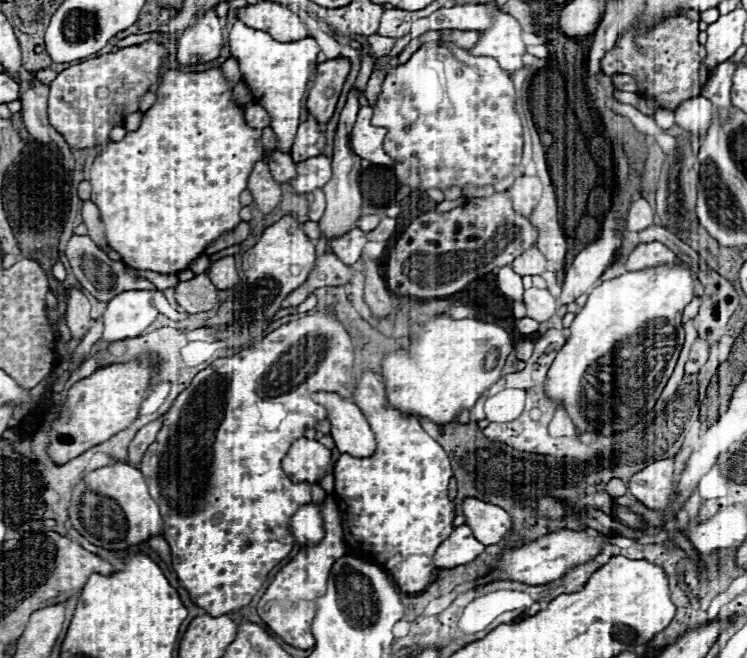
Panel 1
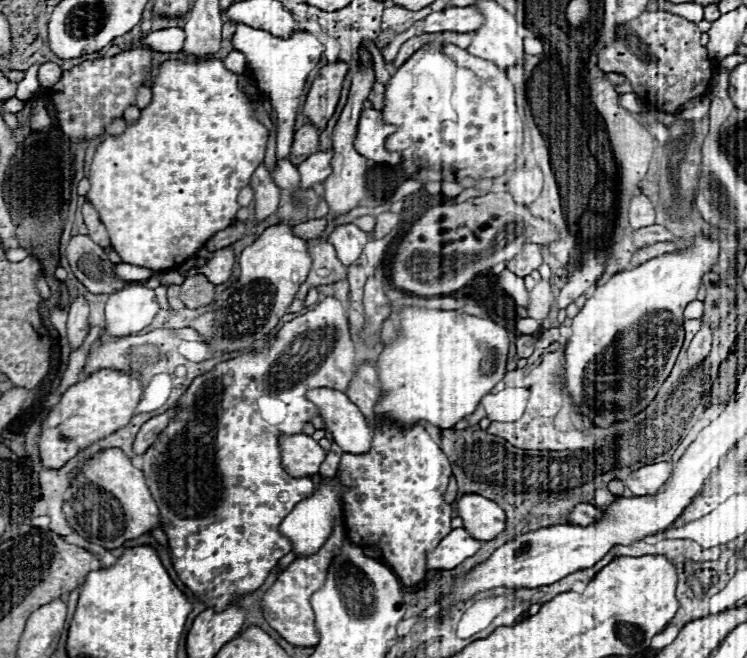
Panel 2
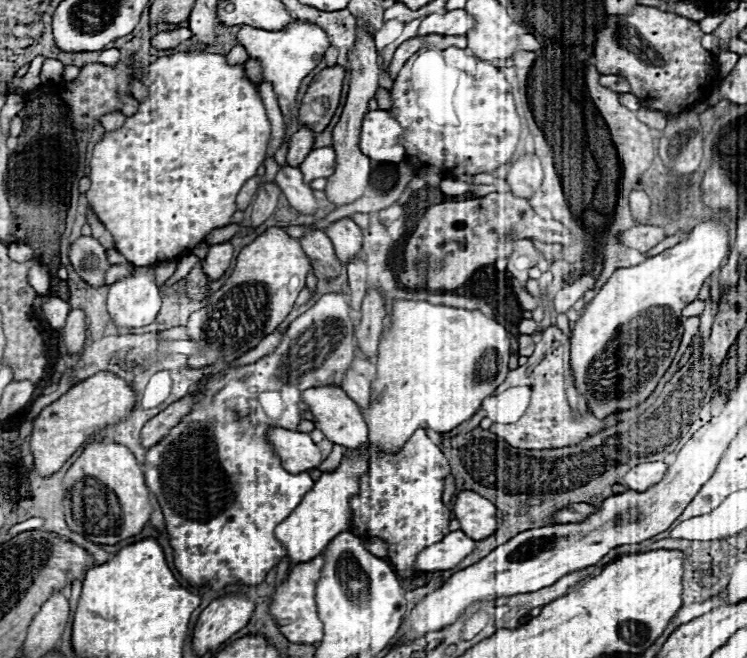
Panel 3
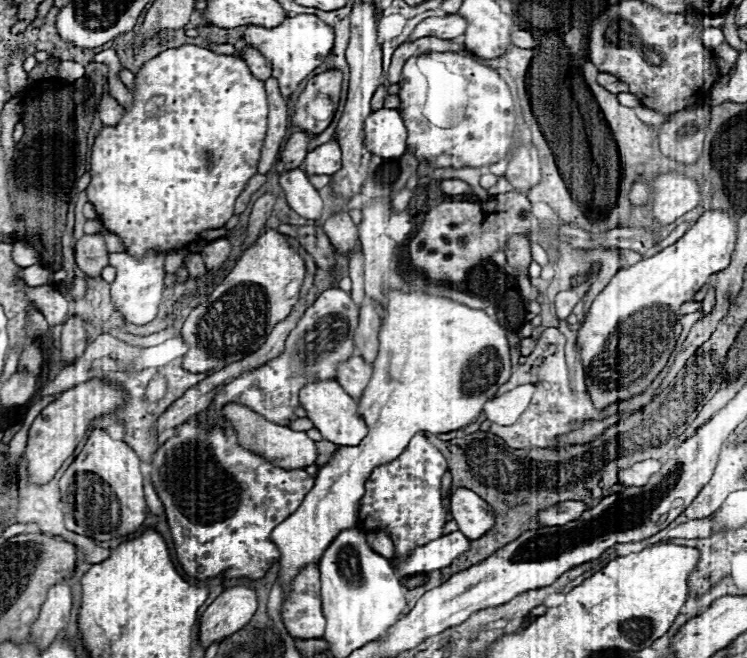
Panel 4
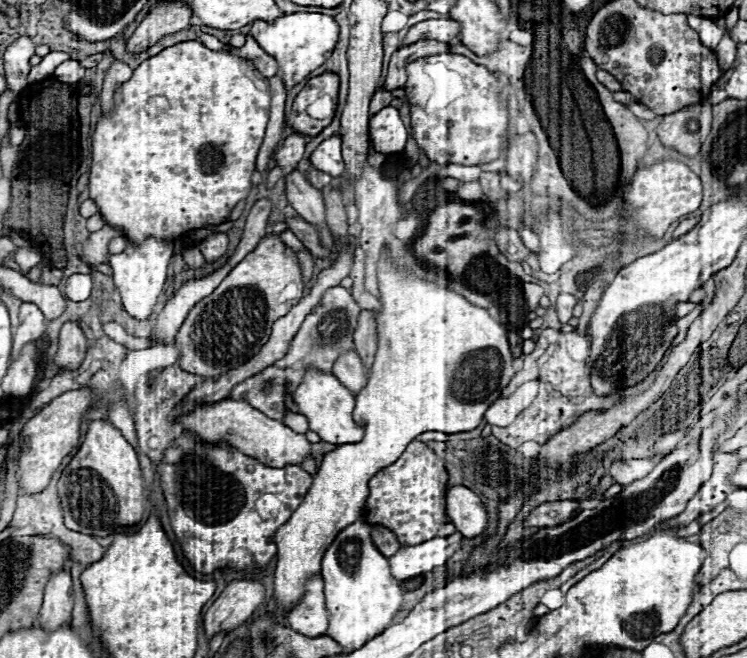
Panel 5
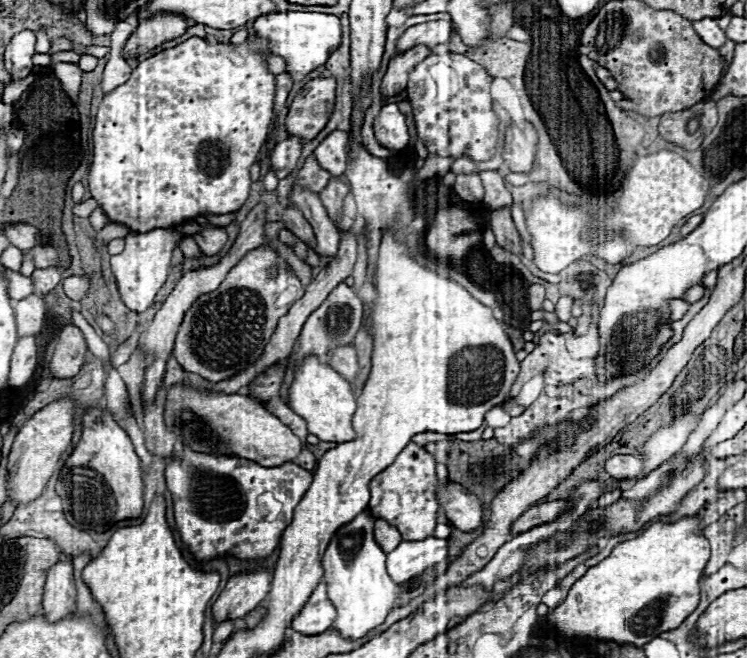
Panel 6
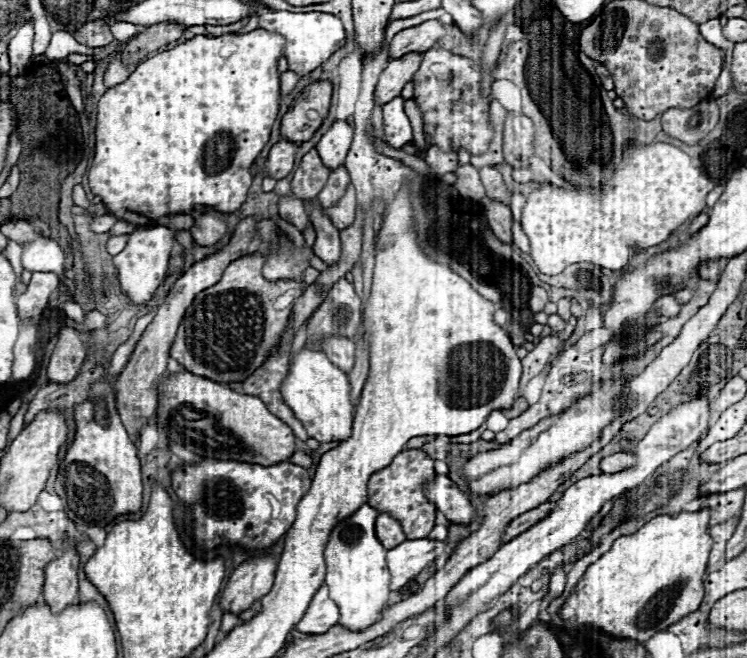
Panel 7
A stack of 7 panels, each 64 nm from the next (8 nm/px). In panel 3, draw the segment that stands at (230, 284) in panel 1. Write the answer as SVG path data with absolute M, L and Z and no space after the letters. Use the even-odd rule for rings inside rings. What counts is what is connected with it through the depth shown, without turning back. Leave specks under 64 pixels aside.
M230 242L210 246L208 256L202 260L202 270L210 280L220 280L226 274L230 260L232 260L232 244Z

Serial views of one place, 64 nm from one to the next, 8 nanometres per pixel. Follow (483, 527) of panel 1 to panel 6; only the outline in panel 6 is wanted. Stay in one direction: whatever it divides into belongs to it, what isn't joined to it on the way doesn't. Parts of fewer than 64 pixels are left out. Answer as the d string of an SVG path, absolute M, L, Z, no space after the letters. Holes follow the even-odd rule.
M446 482L442 488L440 504L446 510L450 524L462 532L474 532L482 524L482 504L478 496L460 484Z

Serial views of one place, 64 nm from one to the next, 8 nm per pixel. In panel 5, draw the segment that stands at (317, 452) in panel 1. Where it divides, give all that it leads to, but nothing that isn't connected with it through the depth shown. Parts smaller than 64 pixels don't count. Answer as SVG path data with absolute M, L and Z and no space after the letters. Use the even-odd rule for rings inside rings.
M224 398L214 404L198 406L192 412L192 432L196 432L198 436L202 436L202 440L208 440L208 442L224 440L230 446L238 448L242 454L252 456L272 468L284 468L290 464L296 466L296 464L302 464L304 458L312 456L310 442L306 440L304 434L292 432L288 426L264 416L260 410L252 408L244 400Z

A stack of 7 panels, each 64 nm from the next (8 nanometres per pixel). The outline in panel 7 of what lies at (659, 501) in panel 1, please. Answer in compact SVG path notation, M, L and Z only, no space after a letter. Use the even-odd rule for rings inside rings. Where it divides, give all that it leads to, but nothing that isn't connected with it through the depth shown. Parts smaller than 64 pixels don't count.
M624 452L606 456L606 458L600 462L600 470L602 470L604 474L616 474L616 472L628 470L628 468L632 468L632 466L636 466L634 454L624 454Z

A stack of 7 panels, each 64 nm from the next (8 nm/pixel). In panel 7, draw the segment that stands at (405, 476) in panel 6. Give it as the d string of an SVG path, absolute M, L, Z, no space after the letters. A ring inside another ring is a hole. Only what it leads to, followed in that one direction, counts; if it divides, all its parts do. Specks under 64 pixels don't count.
M410 448L400 452L390 466L372 474L368 480L368 504L396 518L406 534L406 538L428 538L434 528L436 506L424 496L422 486L434 480L434 460L420 448Z

